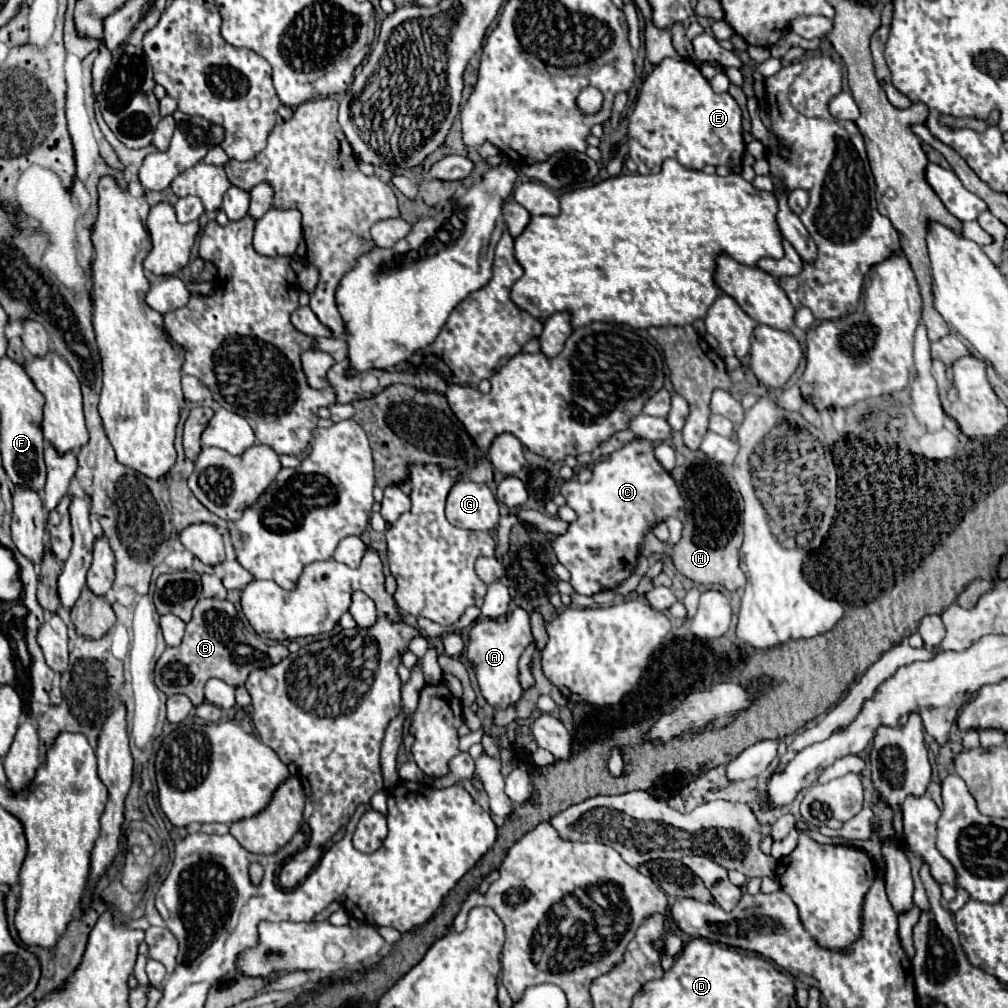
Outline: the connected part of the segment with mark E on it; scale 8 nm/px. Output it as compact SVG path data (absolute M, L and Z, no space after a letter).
M664 58L654 70L646 76L636 108L630 116L628 124L628 156L634 159L637 171L642 175L656 174L662 168L666 158L678 160L684 168L702 170L704 166L726 166L730 172L740 174L742 158L746 152L746 144L742 138L742 124L740 124L740 108L730 94L716 94L708 80L700 74L700 70L692 62L682 62L674 58Z

